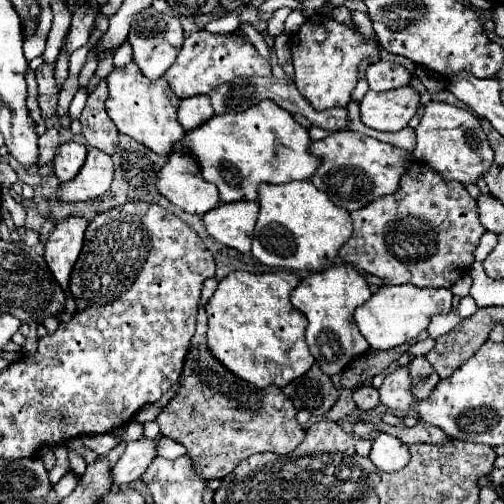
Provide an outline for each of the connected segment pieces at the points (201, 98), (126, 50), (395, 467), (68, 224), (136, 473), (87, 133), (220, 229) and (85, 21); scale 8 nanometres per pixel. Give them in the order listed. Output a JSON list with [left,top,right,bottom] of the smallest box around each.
[[177,95,215,133],[113,43,131,67],[369,433,409,471],[45,217,87,293],[111,439,155,485],[79,79,119,155],[203,203,259,253],[65,1,97,55]]

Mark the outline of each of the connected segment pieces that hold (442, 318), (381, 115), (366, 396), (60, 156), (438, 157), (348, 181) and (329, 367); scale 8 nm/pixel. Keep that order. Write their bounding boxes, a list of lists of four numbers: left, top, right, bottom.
[[427,311,462,339],[361,85,419,131],[353,385,379,411],[53,141,87,183],[413,101,493,185],[311,131,413,211],[291,265,371,377]]

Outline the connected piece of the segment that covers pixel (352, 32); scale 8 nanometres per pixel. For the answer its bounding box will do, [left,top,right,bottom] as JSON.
[289,11,381,111]

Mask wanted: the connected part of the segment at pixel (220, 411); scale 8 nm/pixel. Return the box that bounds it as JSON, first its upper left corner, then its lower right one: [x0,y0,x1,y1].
[157,313,303,479]

